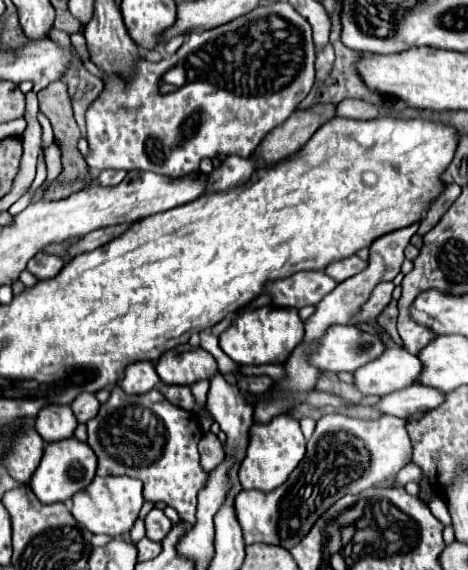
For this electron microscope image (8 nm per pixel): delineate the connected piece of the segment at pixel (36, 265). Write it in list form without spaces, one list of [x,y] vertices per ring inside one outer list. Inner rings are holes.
[[[38,253],[38,257],[32,257],[26,265],[26,269],[36,275],[38,279],[50,279],[58,275],[58,271],[66,265],[66,261],[58,255],[48,255],[48,253]]]

